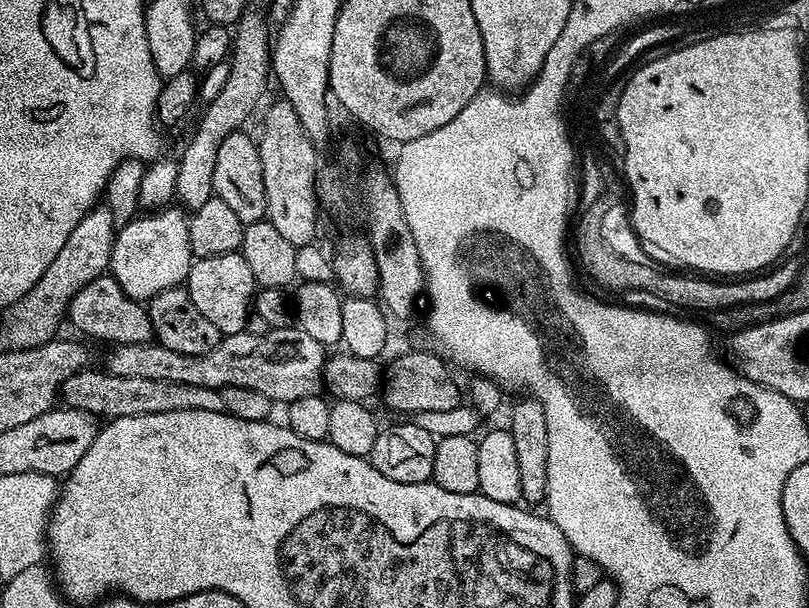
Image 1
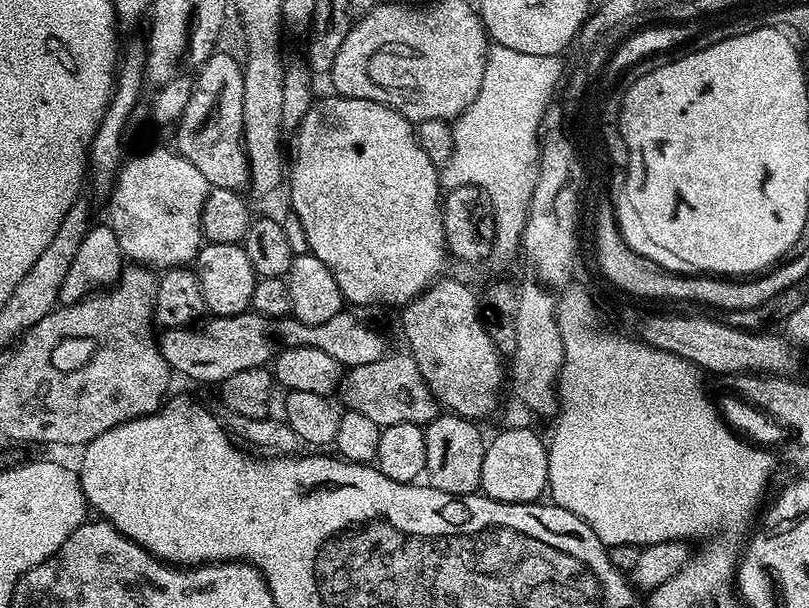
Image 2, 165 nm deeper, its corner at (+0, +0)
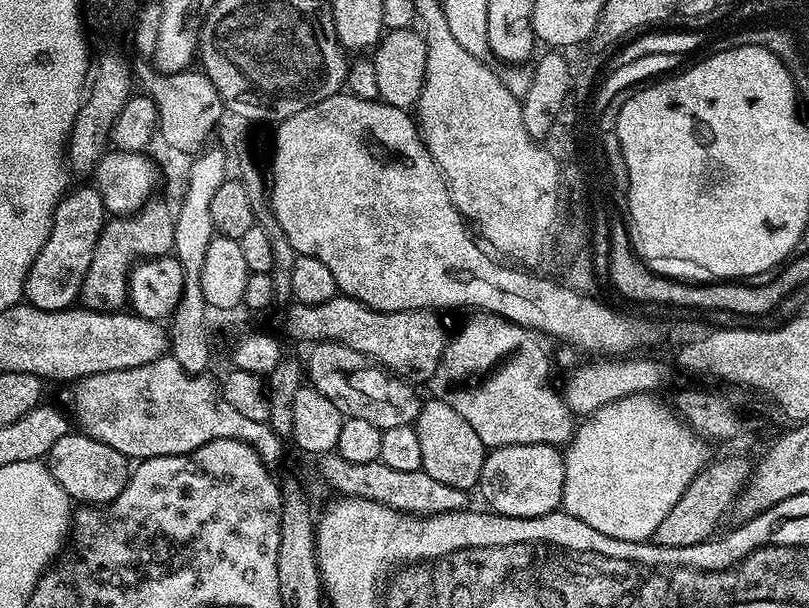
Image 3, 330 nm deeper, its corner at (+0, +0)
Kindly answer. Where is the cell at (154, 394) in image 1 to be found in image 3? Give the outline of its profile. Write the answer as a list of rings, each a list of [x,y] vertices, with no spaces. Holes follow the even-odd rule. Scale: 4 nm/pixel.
[[[336,451],[319,457],[320,476],[340,496],[353,496],[370,502],[378,502],[399,512],[410,512],[413,516],[437,516],[447,512],[463,512],[469,507],[469,493],[462,488],[446,486],[430,478],[422,470],[393,470],[383,462],[346,462]]]

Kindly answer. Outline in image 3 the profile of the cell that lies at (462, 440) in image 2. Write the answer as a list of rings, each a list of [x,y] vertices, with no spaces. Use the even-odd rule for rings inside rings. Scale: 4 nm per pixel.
[[[425,399],[414,427],[422,449],[423,472],[438,482],[446,482],[446,486],[472,490],[479,485],[486,449],[482,438],[474,434],[474,426],[470,426],[458,410],[446,406],[446,402],[441,400]]]

